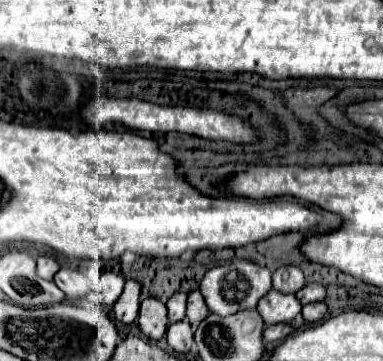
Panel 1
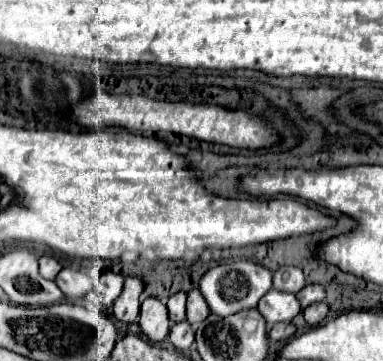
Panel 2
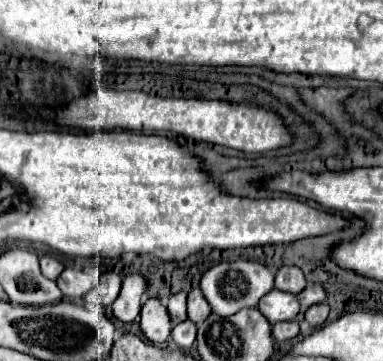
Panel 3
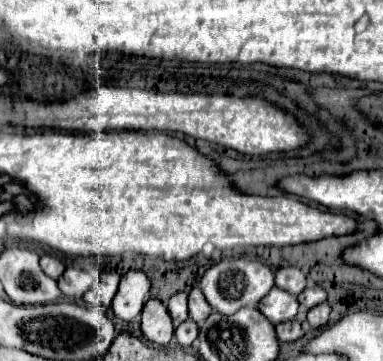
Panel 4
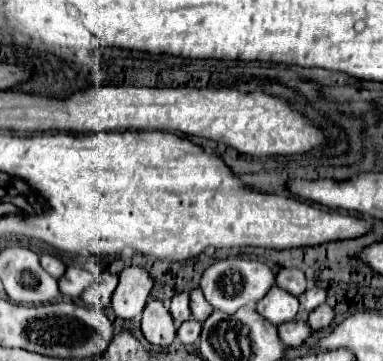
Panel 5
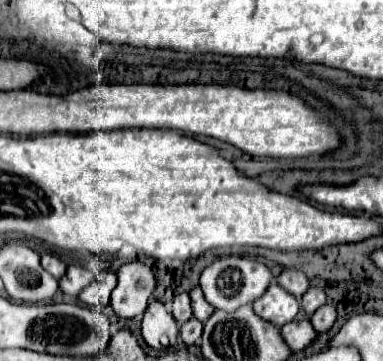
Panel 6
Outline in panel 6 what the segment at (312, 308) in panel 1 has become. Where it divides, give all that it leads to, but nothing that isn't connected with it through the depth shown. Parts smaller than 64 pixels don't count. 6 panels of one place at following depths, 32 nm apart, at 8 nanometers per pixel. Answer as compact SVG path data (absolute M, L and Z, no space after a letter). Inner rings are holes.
M324 304L324 308L318 308L314 312L314 316L310 318L310 322L312 322L312 326L314 326L314 330L318 334L328 332L334 326L334 322L336 322L336 308L330 306L330 304Z

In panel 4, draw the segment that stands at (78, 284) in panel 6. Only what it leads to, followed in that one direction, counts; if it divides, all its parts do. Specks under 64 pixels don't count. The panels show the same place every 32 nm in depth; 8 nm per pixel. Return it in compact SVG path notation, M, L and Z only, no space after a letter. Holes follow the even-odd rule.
M66 268L66 272L58 278L58 288L62 290L64 296L82 298L84 292L88 292L88 288L92 288L94 280L96 280L96 278L94 278L92 274L88 274L86 270Z

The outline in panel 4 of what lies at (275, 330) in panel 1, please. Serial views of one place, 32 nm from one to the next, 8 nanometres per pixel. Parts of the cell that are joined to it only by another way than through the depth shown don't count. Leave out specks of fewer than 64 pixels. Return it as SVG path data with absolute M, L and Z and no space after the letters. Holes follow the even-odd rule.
M296 320L282 322L276 326L276 336L280 342L296 342L304 336L304 330L302 330L302 324Z

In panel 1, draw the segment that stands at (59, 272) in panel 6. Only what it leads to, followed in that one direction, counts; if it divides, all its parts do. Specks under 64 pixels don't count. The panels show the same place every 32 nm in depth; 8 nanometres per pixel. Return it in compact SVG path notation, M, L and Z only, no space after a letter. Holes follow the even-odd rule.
M40 256L38 258L38 276L44 280L52 280L54 274L60 270L60 264L50 258L50 256Z

